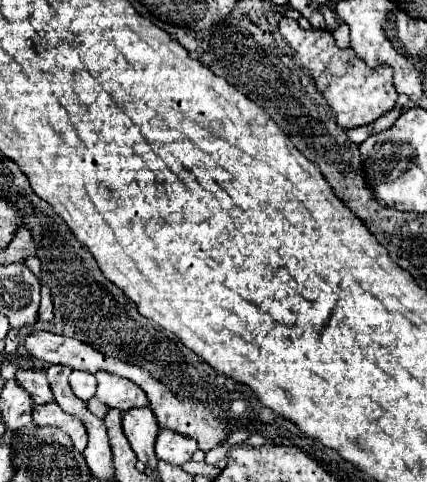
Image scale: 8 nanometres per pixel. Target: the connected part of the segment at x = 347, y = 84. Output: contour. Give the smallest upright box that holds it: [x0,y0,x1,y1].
[278,17,398,129]

